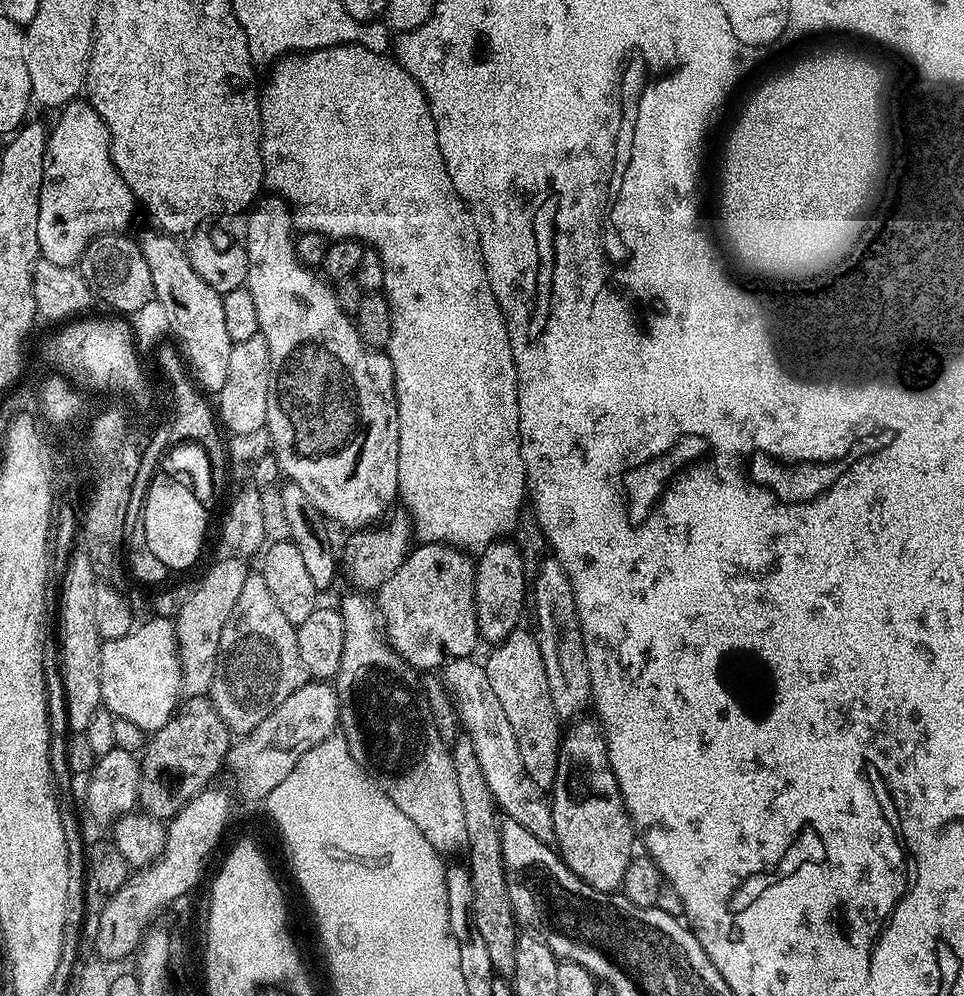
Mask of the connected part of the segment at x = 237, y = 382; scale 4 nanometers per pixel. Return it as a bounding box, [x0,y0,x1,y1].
[218,331,272,433]

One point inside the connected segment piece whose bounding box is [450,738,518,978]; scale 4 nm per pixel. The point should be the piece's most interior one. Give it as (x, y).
(492, 912)

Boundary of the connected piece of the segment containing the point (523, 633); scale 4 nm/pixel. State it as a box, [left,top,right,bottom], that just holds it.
[482,626,562,789]

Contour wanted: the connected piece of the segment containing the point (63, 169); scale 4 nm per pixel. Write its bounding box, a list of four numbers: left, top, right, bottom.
[38,98,134,268]

